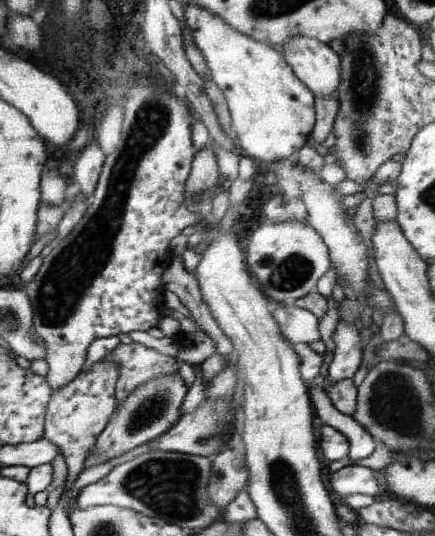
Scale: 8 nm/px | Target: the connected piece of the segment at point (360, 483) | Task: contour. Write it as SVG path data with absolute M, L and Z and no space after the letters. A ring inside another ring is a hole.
M346 465L331 473L333 490L345 500L353 494L362 494L374 498L383 496L383 491L377 483L375 471L371 467Z

